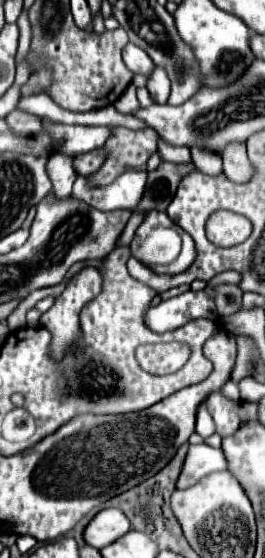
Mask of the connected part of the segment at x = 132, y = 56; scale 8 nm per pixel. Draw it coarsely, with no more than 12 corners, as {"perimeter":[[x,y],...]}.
{"perimeter":[[132,42],[122,50],[122,58],[132,72],[150,76],[152,58]]}

